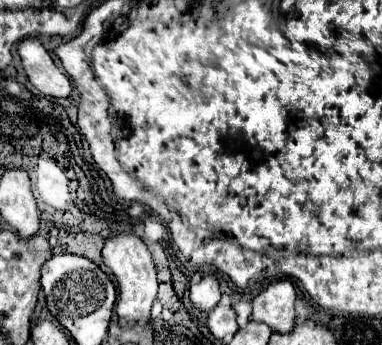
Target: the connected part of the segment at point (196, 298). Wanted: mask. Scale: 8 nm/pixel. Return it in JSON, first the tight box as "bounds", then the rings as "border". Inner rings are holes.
{"bounds":[190,275,220,311],"border":[[[214,275],[202,277],[200,283],[190,287],[190,301],[200,311],[212,311],[220,301],[220,285]]]}

